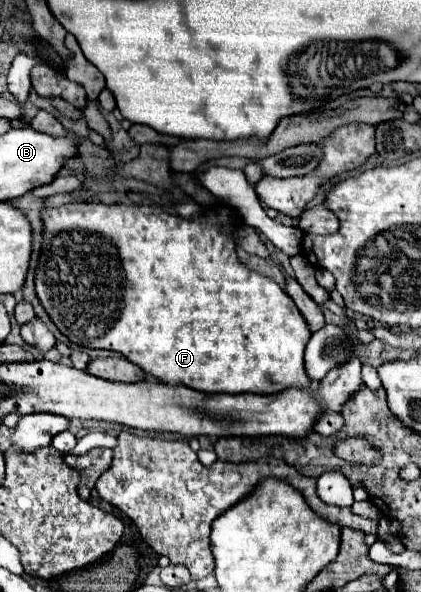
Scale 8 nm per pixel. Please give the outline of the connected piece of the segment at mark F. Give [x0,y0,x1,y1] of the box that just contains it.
[36,203,310,393]

